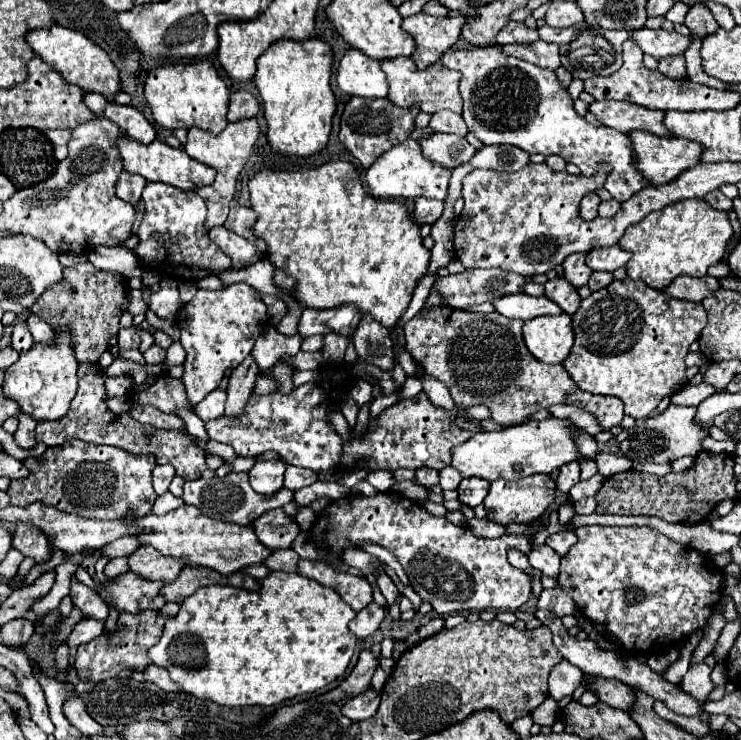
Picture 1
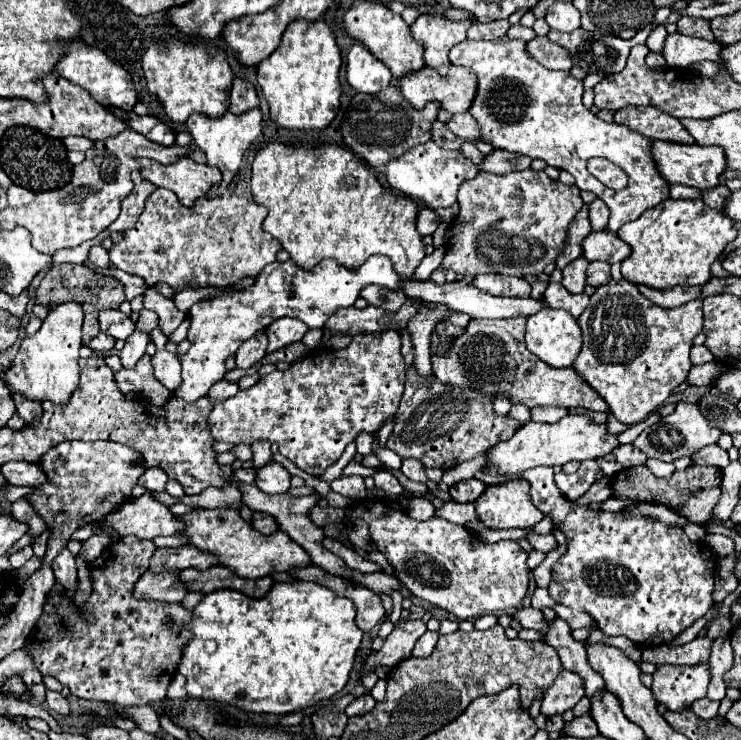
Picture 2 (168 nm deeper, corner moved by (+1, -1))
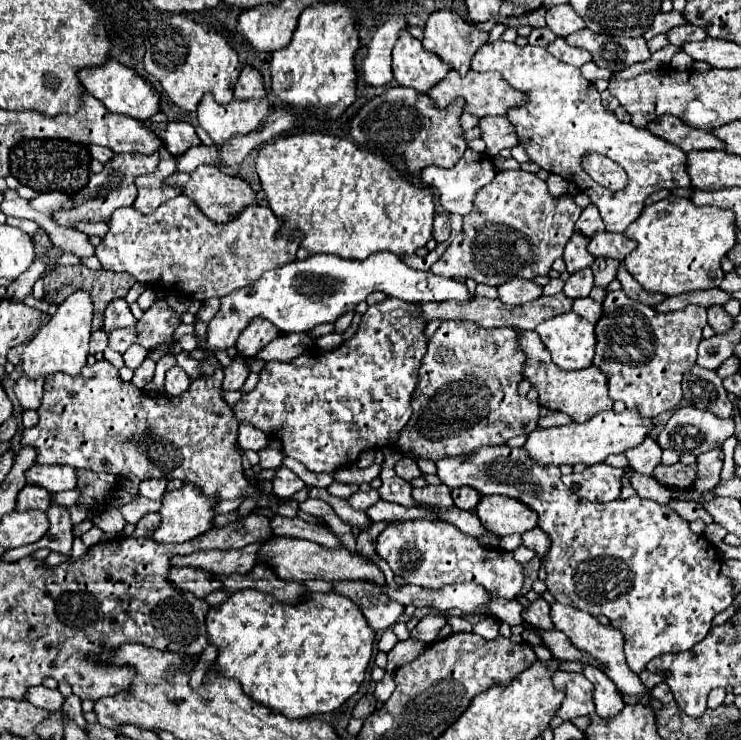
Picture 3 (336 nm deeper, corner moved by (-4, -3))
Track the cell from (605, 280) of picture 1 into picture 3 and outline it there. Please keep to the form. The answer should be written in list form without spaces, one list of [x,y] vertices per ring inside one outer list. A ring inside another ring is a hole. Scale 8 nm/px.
[[[595,258],[591,270],[595,276],[595,286],[607,288],[615,280],[615,268],[619,268],[621,262],[615,262],[611,258]]]

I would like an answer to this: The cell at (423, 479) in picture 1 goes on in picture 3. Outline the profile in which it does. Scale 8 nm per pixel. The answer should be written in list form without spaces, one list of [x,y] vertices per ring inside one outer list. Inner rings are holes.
[[[401,458],[397,464],[395,464],[395,474],[407,482],[411,482],[413,478],[419,478],[421,476],[421,470],[417,468],[417,464],[413,462],[413,458]]]

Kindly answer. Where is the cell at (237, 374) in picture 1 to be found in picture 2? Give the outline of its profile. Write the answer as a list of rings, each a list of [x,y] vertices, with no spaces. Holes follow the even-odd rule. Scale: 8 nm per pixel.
[[[264,330],[258,332],[258,336],[252,336],[250,340],[246,340],[246,344],[242,344],[242,348],[238,348],[236,352],[236,368],[242,368],[242,370],[252,368],[256,362],[264,358],[266,346],[268,346],[268,338]]]

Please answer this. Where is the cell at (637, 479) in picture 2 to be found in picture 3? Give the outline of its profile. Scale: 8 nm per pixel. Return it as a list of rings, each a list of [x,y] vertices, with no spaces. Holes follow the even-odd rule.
[[[659,464],[655,468],[655,480],[665,484],[665,486],[675,486],[675,488],[691,488],[695,480],[695,464],[673,464],[673,466],[663,466]]]

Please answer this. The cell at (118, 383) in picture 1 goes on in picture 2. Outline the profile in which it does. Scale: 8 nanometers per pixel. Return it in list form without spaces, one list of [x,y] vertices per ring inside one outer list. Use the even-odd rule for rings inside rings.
[[[144,354],[138,360],[136,368],[130,368],[130,370],[122,368],[120,372],[116,372],[114,378],[122,394],[142,392],[154,406],[164,406],[172,398],[172,392],[168,388],[162,388],[162,384],[154,378],[150,354]]]

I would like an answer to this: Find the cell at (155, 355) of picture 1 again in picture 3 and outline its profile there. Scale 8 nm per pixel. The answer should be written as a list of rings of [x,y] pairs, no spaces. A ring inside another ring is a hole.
[[[173,366],[165,378],[165,392],[171,396],[179,396],[189,388],[189,384],[191,384],[189,376],[179,366]]]

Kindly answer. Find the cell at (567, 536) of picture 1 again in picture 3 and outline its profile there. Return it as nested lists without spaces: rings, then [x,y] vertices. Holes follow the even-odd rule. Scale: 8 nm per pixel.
[[[533,528],[533,530],[525,532],[521,538],[523,538],[523,546],[533,550],[537,556],[543,556],[545,550],[549,550],[549,546],[551,546],[551,540],[539,528]]]

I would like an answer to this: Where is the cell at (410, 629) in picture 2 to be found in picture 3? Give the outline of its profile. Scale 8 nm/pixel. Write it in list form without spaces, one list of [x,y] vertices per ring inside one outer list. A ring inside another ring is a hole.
[[[429,614],[425,616],[423,620],[419,620],[417,628],[411,632],[413,638],[425,642],[425,644],[431,644],[437,640],[437,634],[441,632],[441,628],[447,624],[445,616],[439,616],[439,614]]]

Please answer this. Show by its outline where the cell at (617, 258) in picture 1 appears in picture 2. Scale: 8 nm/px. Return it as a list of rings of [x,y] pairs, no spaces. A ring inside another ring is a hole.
[[[600,230],[600,232],[588,234],[586,240],[582,242],[582,250],[584,250],[584,258],[588,262],[602,260],[602,262],[608,262],[608,264],[622,262],[632,252],[630,246],[626,242],[622,242],[610,230]]]

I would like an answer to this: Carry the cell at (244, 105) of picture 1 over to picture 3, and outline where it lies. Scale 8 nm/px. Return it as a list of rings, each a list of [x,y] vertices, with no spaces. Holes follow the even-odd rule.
[[[245,66],[235,84],[235,98],[249,100],[249,98],[263,98],[263,96],[265,96],[265,86],[263,86],[261,72],[253,66]]]

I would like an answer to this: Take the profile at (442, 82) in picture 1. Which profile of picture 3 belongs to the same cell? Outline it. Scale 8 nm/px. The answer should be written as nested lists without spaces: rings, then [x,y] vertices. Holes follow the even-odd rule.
[[[451,70],[451,74],[447,74],[447,78],[443,82],[439,82],[437,86],[437,94],[433,96],[433,100],[439,106],[447,106],[449,102],[453,102],[455,98],[463,96],[467,100],[467,112],[473,116],[505,116],[509,108],[519,108],[523,104],[527,104],[527,96],[515,88],[511,88],[503,76],[499,72],[473,72],[469,70],[467,76],[461,76],[459,72]]]

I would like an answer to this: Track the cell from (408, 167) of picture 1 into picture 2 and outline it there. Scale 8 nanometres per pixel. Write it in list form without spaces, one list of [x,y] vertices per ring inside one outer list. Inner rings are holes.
[[[424,142],[408,152],[404,152],[400,158],[394,158],[386,164],[386,182],[392,190],[424,202],[428,208],[438,210],[438,208],[448,208],[456,202],[456,192],[460,184],[468,178],[474,178],[478,174],[478,168],[470,164],[464,156],[460,158],[456,150],[444,150],[438,148],[434,142]]]

